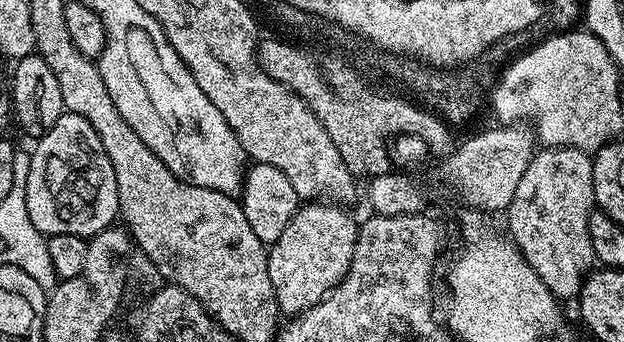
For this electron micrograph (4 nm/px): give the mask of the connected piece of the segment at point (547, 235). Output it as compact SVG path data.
M547 146L536 151L531 157L529 166L525 166L525 174L517 185L517 194L513 194L513 202L505 210L507 228L512 240L521 250L521 254L537 270L537 278L545 282L545 286L560 301L578 297L583 290L583 282L596 267L593 242L589 242L589 218L596 207L593 194L592 157L579 148L570 146Z

